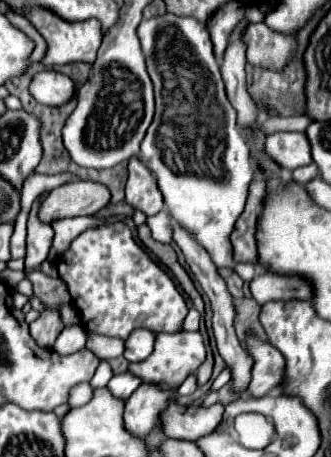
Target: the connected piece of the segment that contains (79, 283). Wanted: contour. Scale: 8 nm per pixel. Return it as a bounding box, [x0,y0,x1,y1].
[55,222,189,340]

